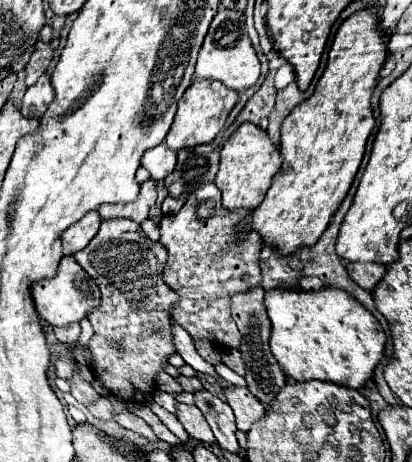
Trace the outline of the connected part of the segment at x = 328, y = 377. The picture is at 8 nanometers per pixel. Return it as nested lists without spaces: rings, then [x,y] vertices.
[[[324,288],[320,292],[272,290],[266,294],[266,310],[272,320],[270,352],[274,354],[282,372],[294,378],[296,382],[324,380],[360,390],[372,378],[376,364],[382,360],[386,336],[380,330],[378,320],[372,314],[368,314],[368,310],[360,306],[360,302],[354,302],[354,298],[350,294],[344,294],[342,290],[332,288]]]

